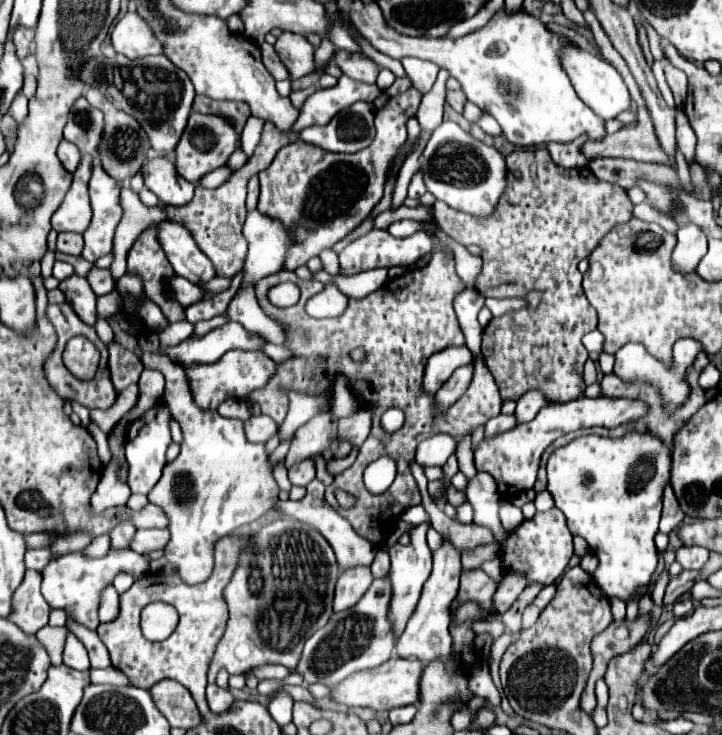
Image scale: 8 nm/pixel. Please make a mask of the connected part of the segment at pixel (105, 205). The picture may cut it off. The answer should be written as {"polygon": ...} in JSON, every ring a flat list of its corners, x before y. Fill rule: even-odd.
{"polygon":[[100,162,92,166,90,178,90,202,92,202,92,220,84,232,84,250,82,258,94,264,100,256,112,252,112,240,116,226,122,220,120,206,120,184,110,178]]}

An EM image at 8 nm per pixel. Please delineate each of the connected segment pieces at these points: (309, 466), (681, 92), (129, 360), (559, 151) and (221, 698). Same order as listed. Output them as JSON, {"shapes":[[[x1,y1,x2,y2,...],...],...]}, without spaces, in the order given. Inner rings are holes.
{"shapes":[[[312,460,296,462,294,466,288,468,288,478,292,486,306,486,308,482,314,480,314,462]],[[664,66,664,72,666,72,666,80,668,80,668,86,670,90,674,92,674,100,676,100,676,106,682,108,684,100,686,100,686,86,688,86,688,78,682,70,674,68,674,66]],[[116,342,110,344,108,368,110,368,110,380,112,380,116,392,122,392,126,386,136,384,144,370,140,358]],[[578,138,574,142,566,142,566,144,558,144,558,142,548,142,546,150,550,152,552,160,556,164,560,164,562,168,578,168,584,166,588,160,578,152,578,146,584,142,584,138]],[[210,686,210,690,208,690,208,706,210,706,210,710,214,714,226,712,232,702,234,702,234,698,232,698,232,694,228,690,222,690,218,686]]]}

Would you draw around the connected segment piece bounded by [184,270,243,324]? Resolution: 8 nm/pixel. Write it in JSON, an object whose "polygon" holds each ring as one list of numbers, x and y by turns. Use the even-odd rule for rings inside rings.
{"polygon":[[243,270,232,278,230,290,226,290,226,292,210,298,210,300,206,300,206,302,196,302,196,304,184,308,184,318,186,318,188,322,196,324,196,322,200,322,200,320,210,320,210,318,214,318,214,316,224,314,228,302,232,300,237,289,240,287,242,278]]}

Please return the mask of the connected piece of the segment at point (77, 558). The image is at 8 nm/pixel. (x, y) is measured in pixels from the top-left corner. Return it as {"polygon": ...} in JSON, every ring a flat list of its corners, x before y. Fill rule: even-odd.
{"polygon":[[110,548,108,554,104,558,88,558,82,550,78,552,70,552,54,562,50,562,44,570,42,570,42,596,46,598,46,602,50,604,50,608,62,608,68,614,72,614,80,624,86,626,94,622,94,626,98,626,98,592,102,592,102,586,106,586,106,582,112,582,114,576,118,572,130,572,136,580,142,578,150,566,148,562,132,552,132,550,116,550]]}

